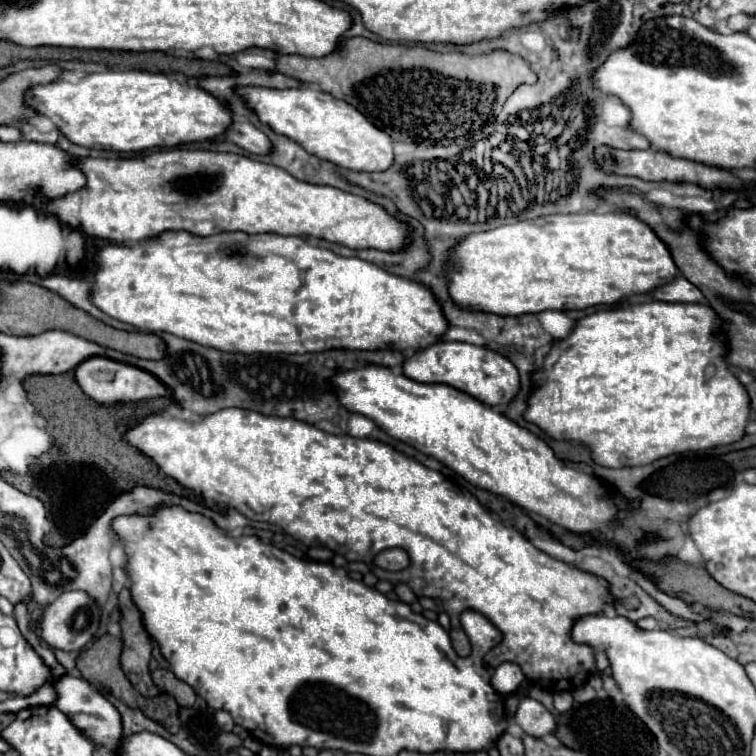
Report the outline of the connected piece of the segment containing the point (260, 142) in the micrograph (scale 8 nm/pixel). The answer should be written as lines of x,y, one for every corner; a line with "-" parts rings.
235,121
227,131
227,139
231,143
239,145
241,149
255,153
255,155
269,155
273,151
269,137
251,123
237,123

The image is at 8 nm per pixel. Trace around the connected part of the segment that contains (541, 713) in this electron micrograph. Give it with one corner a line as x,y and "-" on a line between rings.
525,697
519,703
515,721
531,737
545,737
557,729
553,715
539,701
535,701
531,697

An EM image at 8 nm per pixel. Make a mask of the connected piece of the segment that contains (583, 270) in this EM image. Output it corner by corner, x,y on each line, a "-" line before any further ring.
623,211
547,215
503,225
485,233
473,233
455,249
455,261
459,263
459,269
449,275
449,293
457,305
473,311
513,317
549,309
583,311
593,305
615,305
631,295
651,293
679,275
679,267
675,265
671,251
657,233
633,213

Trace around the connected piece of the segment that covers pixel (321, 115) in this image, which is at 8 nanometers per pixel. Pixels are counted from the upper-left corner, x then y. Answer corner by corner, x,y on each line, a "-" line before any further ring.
313,85
283,91
243,87
239,93
245,97
247,107
253,109
275,133
293,139
319,159
331,161
349,171
387,171
393,165
393,139
359,113
359,109

